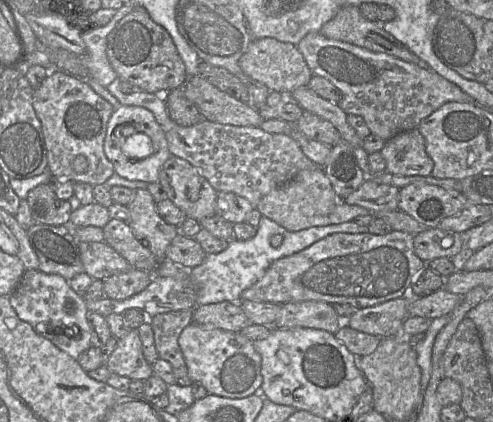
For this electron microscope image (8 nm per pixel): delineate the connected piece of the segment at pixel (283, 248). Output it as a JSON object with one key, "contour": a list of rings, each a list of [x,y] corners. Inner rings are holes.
{"contour":[[[262,215],[253,238],[248,240],[234,238],[223,251],[216,254],[207,254],[200,265],[188,270],[190,283],[194,286],[196,292],[196,304],[197,306],[203,306],[223,301],[240,302],[243,291],[260,280],[274,261],[302,251],[331,234],[360,234],[367,232],[368,227],[358,226],[353,221],[291,232]],[[277,234],[283,236],[283,241],[279,247],[272,247],[270,239]]]}

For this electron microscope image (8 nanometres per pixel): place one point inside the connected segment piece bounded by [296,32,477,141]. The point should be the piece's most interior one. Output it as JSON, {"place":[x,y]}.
{"place":[392,96]}

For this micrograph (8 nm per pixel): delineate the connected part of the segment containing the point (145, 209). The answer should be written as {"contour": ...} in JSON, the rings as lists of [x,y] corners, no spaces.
{"contour":[[[137,189],[134,192],[134,199],[127,206],[129,216],[127,223],[134,236],[159,259],[165,259],[165,253],[168,246],[174,238],[180,233],[180,229],[165,222],[156,210],[156,202],[152,195],[146,189]]]}

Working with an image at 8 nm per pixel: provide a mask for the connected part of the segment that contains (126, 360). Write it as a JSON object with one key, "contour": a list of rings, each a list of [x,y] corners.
{"contour":[[[131,330],[117,340],[117,345],[105,365],[115,374],[131,380],[147,380],[154,374],[142,350],[137,330]]]}

